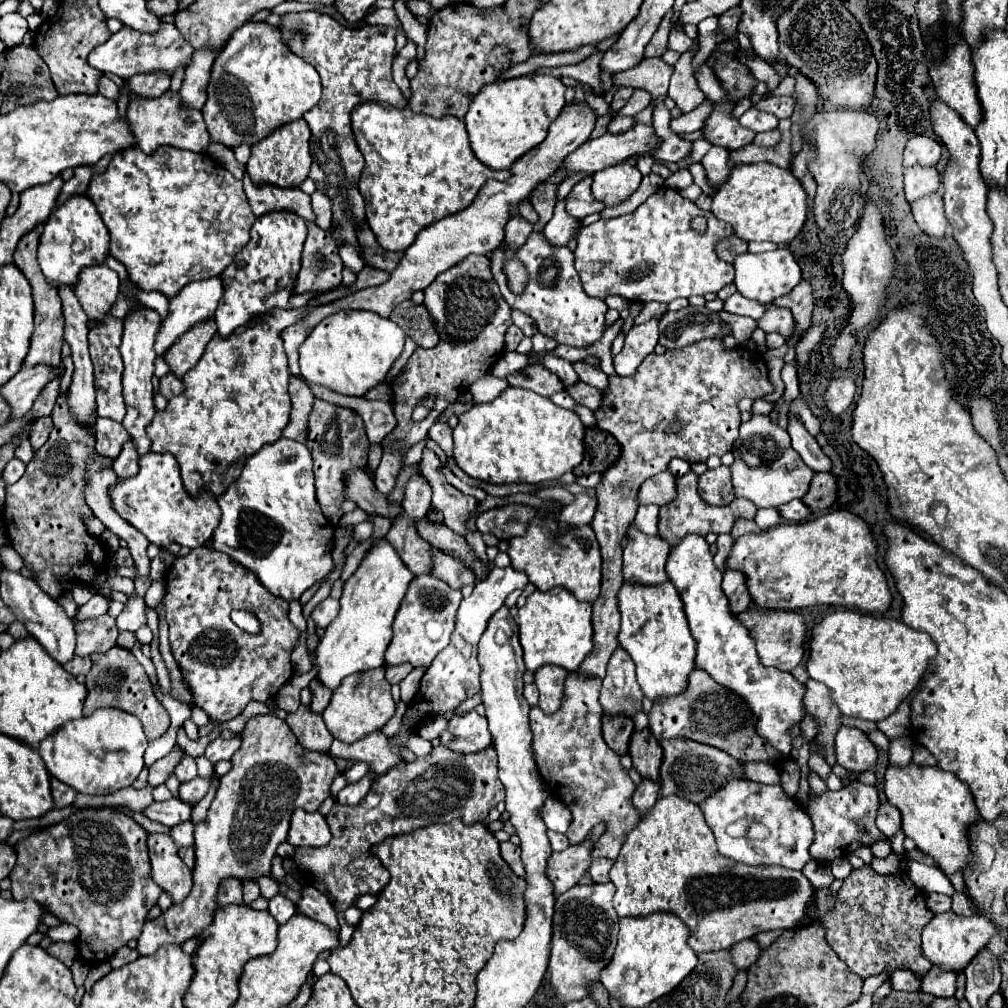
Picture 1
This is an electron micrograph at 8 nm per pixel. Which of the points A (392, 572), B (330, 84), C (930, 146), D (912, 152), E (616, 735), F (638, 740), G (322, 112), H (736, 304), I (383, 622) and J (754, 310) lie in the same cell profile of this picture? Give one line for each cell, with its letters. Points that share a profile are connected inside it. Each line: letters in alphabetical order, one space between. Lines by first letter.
A I
B G
C D
E
F
H J

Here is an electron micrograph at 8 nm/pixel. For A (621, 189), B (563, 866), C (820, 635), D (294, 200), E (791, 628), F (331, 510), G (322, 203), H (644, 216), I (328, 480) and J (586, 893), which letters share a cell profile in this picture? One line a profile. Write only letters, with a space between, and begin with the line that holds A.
A
B
C
D
E
F I
G
H
J

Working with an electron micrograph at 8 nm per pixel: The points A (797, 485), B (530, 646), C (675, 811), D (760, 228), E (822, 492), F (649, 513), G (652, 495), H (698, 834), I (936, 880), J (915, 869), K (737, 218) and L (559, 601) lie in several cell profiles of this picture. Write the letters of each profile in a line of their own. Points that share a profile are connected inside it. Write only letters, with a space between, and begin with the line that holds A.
A
B L
C H
D K
E
F
G
I J

